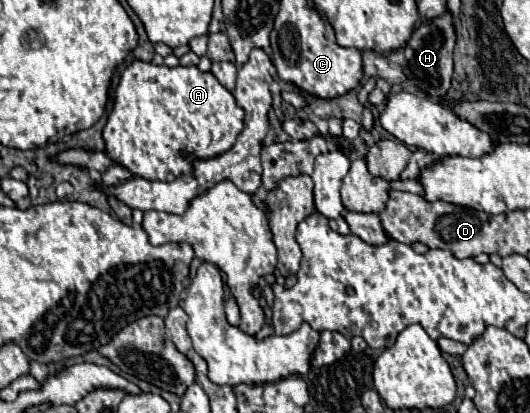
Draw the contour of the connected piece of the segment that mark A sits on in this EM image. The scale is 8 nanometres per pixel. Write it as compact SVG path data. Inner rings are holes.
M134 61L126 67L118 87L114 109L104 127L106 155L126 167L132 175L150 181L174 181L180 175L192 173L196 159L212 159L226 153L244 127L244 109L236 107L234 95L218 83L212 73L202 73L198 67L166 67L144 61Z

